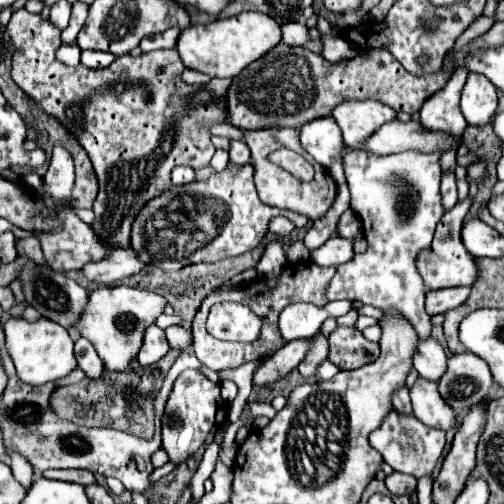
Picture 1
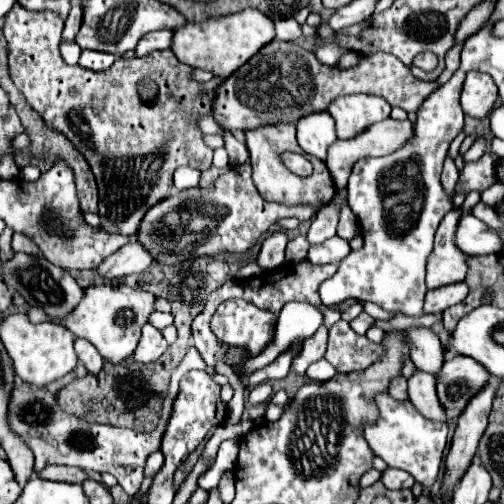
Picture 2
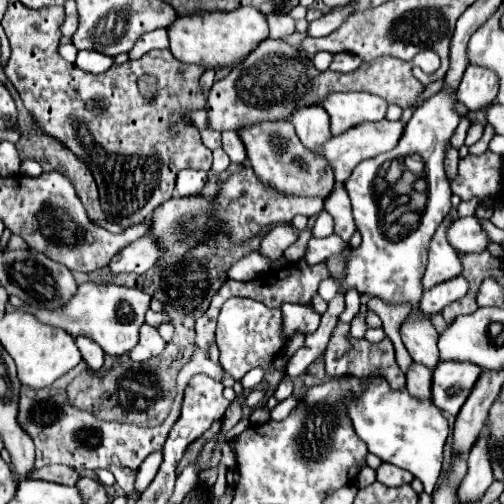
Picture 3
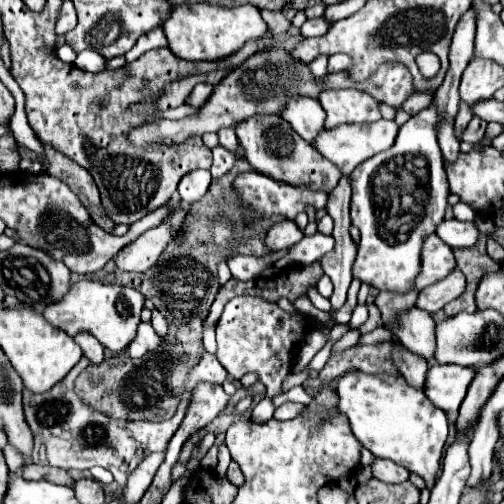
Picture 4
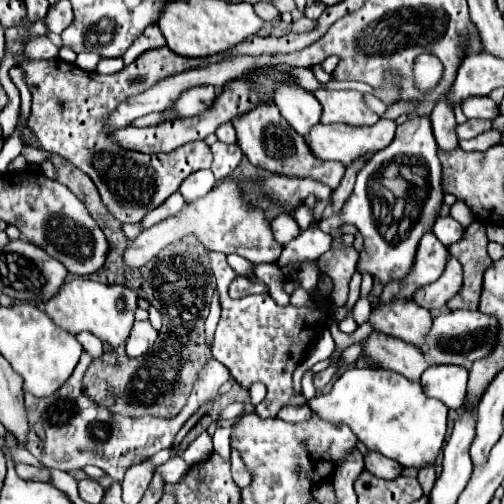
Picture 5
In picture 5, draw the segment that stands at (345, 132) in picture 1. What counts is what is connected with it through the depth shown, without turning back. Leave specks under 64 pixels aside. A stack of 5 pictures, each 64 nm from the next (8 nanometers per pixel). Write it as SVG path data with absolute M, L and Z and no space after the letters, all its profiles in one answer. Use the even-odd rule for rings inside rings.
M318 88L314 92L318 102L322 104L322 122L324 124L334 124L334 122L344 122L352 126L364 126L364 124L376 124L380 120L378 114L374 114L366 102L364 94L356 90L328 90L328 88Z

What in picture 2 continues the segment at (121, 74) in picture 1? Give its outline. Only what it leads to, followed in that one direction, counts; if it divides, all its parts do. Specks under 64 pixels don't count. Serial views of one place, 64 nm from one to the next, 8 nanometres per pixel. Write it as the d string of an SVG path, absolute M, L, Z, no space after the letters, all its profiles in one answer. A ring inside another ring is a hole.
M14 4L14 8L6 14L6 22L4 22L4 36L10 44L10 78L12 82L16 84L16 88L24 94L24 98L28 100L28 104L46 120L48 126L56 128L58 132L62 132L64 136L68 136L68 140L84 154L84 158L88 160L94 176L96 176L96 182L98 182L98 190L100 190L100 202L98 202L98 216L100 216L100 228L110 232L110 234L122 234L122 236L130 236L136 232L138 224L140 224L140 216L144 216L144 212L156 204L156 200L162 200L166 196L172 194L172 174L178 166L182 164L190 164L192 168L196 170L208 170L210 164L212 164L212 148L204 144L204 134L198 126L198 120L204 116L204 114L212 114L212 108L214 108L214 98L216 98L216 88L222 84L220 78L212 78L208 82L208 88L202 88L198 82L194 82L190 78L192 70L188 66L184 66L172 50L156 50L144 58L118 58L108 70L102 70L102 72L94 72L94 70L86 70L82 66L68 66L60 55L60 43L62 41L62 26L64 22L60 22L60 16L56 16L54 12L28 12L26 8L22 8L20 4ZM152 82L152 86L150 86ZM142 88L142 92L140 92ZM152 88L152 92L146 96L146 90Z

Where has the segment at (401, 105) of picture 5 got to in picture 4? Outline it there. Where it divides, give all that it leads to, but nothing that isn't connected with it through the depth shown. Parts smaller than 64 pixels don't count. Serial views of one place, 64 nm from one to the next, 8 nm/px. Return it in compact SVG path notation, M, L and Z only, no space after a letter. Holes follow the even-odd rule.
M429 91L422 93L414 93L402 105L402 110L405 110L410 115L417 114L420 110L429 106L434 97L434 93Z

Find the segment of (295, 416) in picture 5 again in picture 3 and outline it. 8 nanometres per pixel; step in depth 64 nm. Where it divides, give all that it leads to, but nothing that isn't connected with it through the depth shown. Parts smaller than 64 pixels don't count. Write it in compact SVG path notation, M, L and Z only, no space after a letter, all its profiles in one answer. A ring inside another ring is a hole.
M290 396L290 398L286 398L284 402L276 404L276 406L270 410L270 418L272 418L272 420L284 420L284 418L292 412L292 408L296 406L296 402L298 402L298 400Z

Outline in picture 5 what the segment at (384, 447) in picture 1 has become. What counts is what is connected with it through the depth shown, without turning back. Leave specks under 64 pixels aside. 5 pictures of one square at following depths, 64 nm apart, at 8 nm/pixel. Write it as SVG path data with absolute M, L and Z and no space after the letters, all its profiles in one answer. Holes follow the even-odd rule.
M327 328L322 331L319 341L316 343L315 347L316 348L309 353L310 356L305 358L305 360L302 362L302 364L300 364L300 366L297 367L293 374L294 390L296 390L298 394L302 394L301 380L304 373L311 369L315 363L327 359L335 349L335 342ZM346 368L328 394L314 396L306 402L322 420L348 424L368 450L380 452L404 468L422 470L434 466L446 438L448 408L424 396L420 382L406 380L392 370Z

